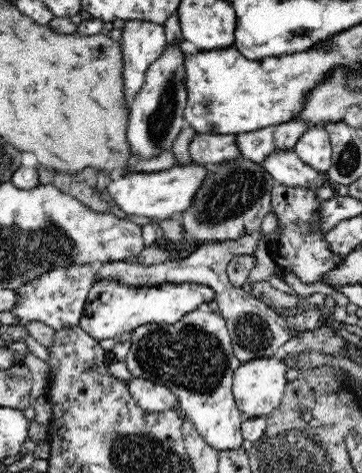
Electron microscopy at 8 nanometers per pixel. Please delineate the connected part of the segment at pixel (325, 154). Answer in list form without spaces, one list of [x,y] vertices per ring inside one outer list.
[[[315,125],[305,131],[295,143],[293,151],[301,161],[316,171],[327,172],[332,165],[332,145],[323,125]]]

